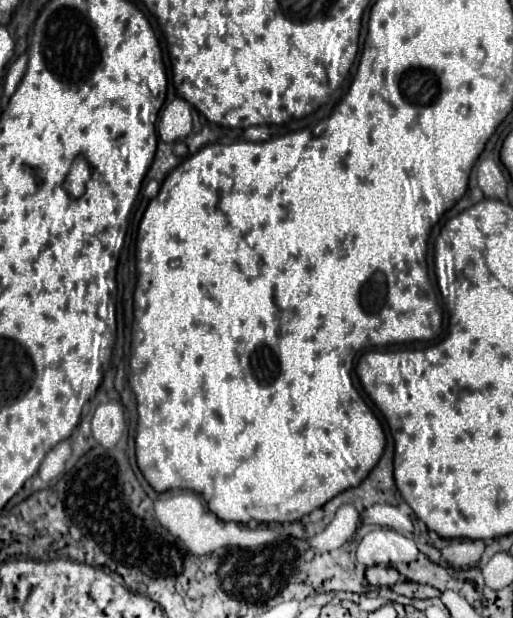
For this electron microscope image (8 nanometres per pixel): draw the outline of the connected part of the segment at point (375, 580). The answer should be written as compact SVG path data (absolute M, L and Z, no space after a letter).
M372 566L372 568L366 568L366 580L372 586L394 586L400 580L400 574L394 568Z

